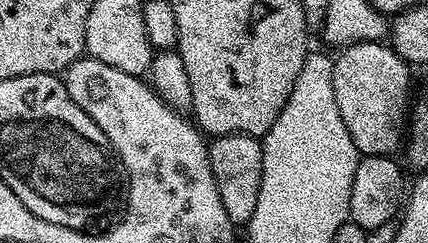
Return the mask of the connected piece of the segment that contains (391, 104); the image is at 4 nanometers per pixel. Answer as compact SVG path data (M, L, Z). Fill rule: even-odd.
M355 42L345 47L339 54L341 55L335 57L333 66L333 95L352 142L364 156L393 155L395 153L393 150L403 145L404 131L408 126L408 111L412 105L411 67L395 50L382 42Z

